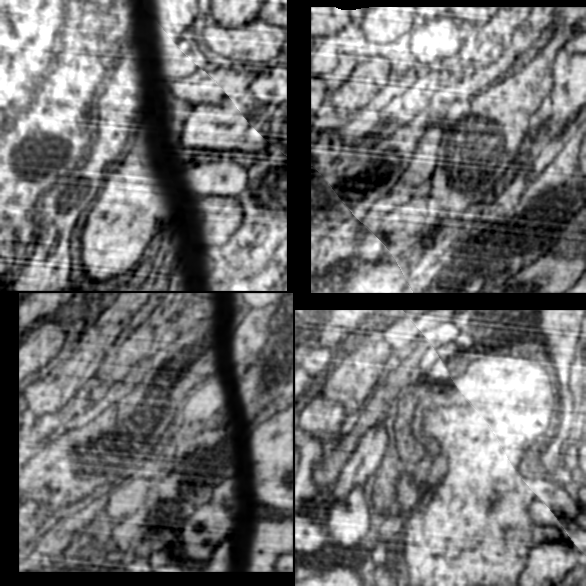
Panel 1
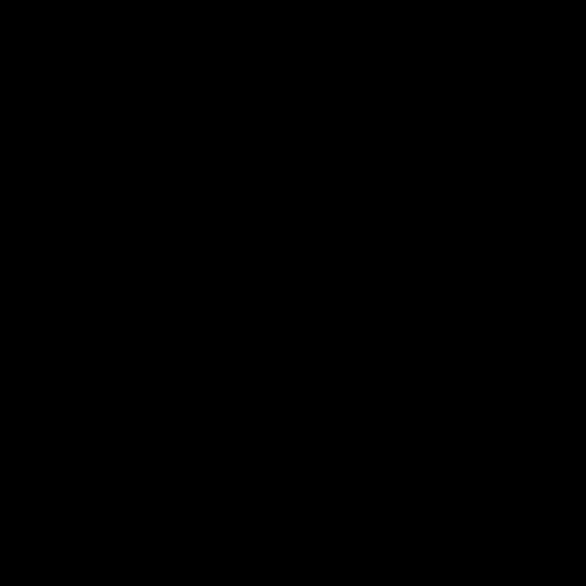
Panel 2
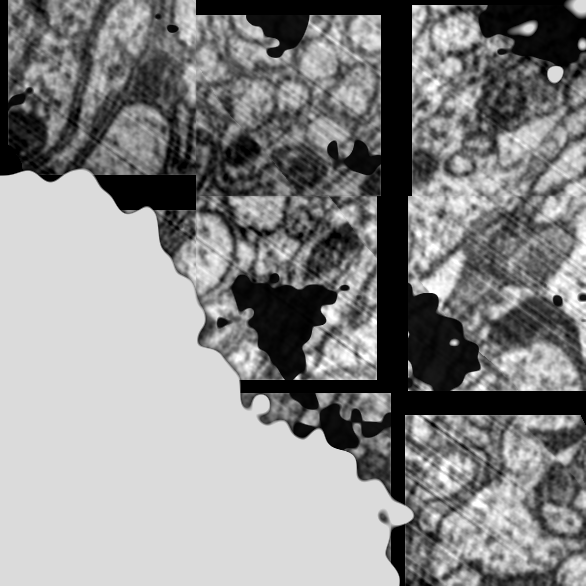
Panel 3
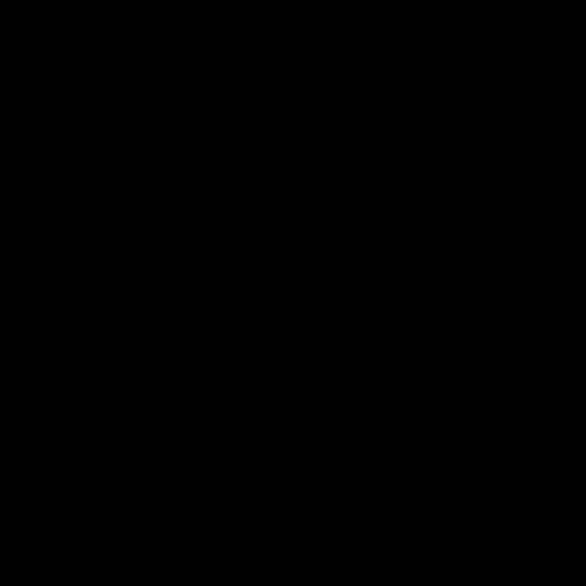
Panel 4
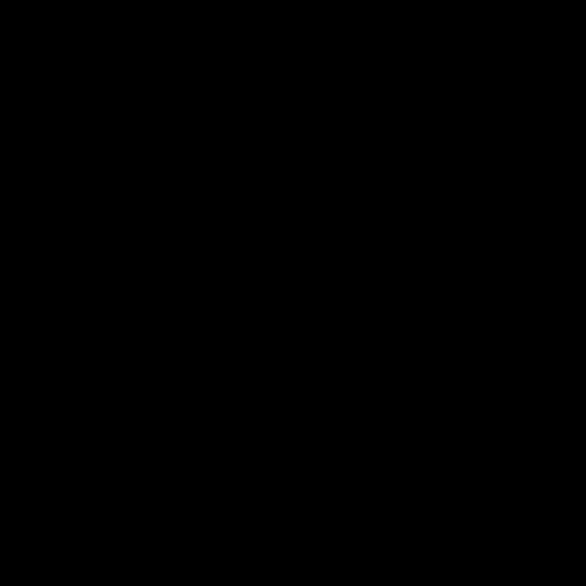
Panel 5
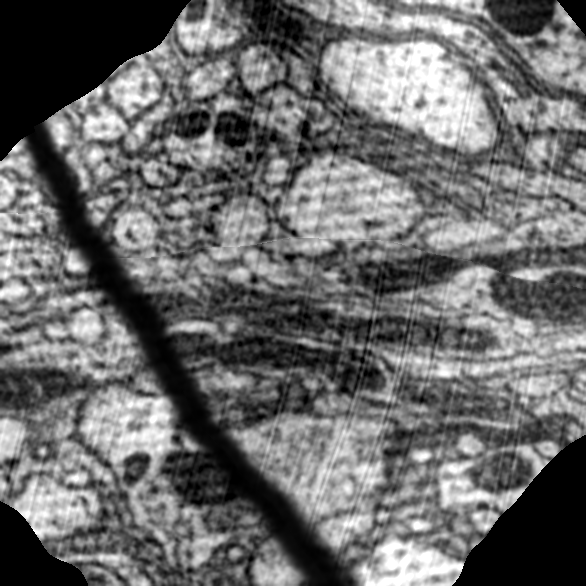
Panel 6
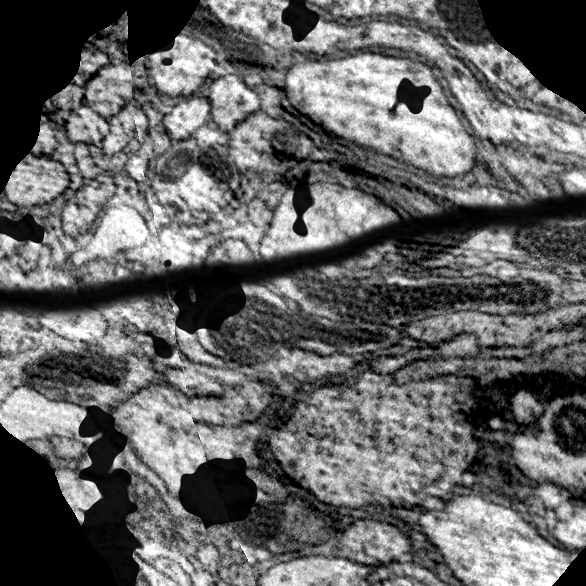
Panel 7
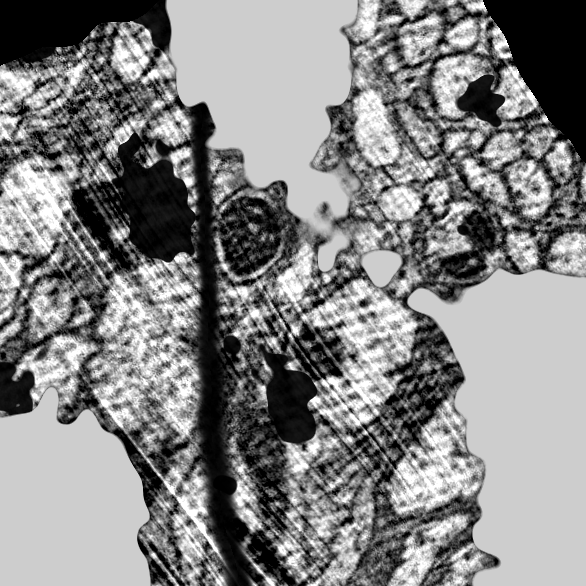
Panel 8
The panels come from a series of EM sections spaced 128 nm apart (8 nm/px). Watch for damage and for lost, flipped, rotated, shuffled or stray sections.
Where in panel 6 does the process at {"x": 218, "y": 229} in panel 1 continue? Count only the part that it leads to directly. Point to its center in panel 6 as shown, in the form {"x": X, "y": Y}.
{"x": 241, "y": 224}

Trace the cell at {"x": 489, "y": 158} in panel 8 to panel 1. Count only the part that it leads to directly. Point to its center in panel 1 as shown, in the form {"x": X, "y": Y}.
{"x": 318, "y": 14}

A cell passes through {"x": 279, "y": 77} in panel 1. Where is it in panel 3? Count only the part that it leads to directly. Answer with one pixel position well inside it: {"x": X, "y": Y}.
{"x": 292, "y": 94}

